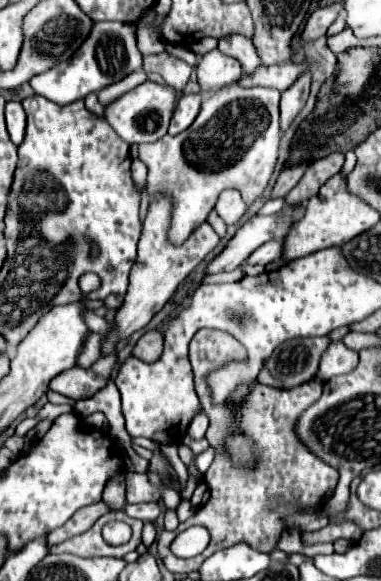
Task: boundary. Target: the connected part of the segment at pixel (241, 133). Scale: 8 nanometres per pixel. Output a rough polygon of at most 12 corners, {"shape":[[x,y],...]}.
{"shape":[[225,86],[179,136],[141,144],[181,244],[277,162],[279,90]]}

